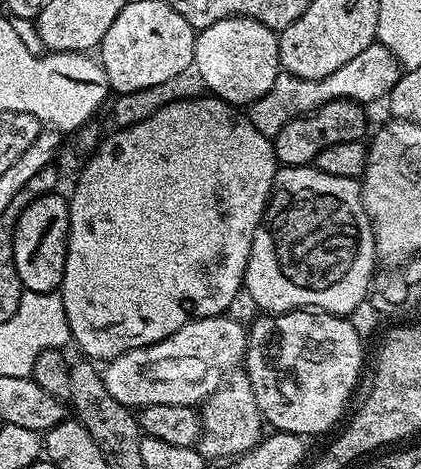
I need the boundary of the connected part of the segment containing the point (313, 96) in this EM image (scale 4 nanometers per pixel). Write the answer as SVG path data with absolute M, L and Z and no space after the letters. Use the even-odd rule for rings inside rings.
M375 40L371 46L364 48L364 52L358 53L348 64L336 68L336 72L328 76L320 76L318 80L306 80L300 76L280 72L276 76L276 84L260 96L260 100L251 102L248 107L250 123L259 130L263 136L273 139L288 120L303 118L314 110L319 110L324 104L332 104L332 100L347 98L353 102L371 104L378 102L389 95L390 90L397 84L400 77L398 61L384 48L382 43Z

